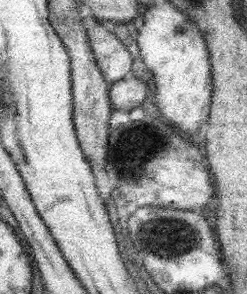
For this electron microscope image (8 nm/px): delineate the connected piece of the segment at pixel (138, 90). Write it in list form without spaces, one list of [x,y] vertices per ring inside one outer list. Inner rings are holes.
[[[129,71],[121,80],[109,87],[109,98],[114,110],[130,111],[140,106],[142,100],[149,94],[151,86],[137,78]]]

